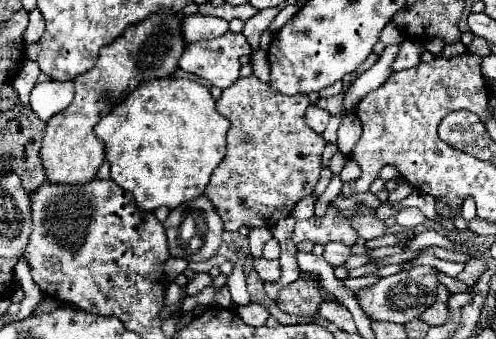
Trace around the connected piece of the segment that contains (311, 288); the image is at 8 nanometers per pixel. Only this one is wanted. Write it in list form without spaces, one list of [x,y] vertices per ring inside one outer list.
[[[301,277],[291,285],[285,285],[279,293],[279,309],[291,315],[305,315],[313,317],[319,311],[319,305],[325,301],[325,295],[321,293],[319,277]]]

